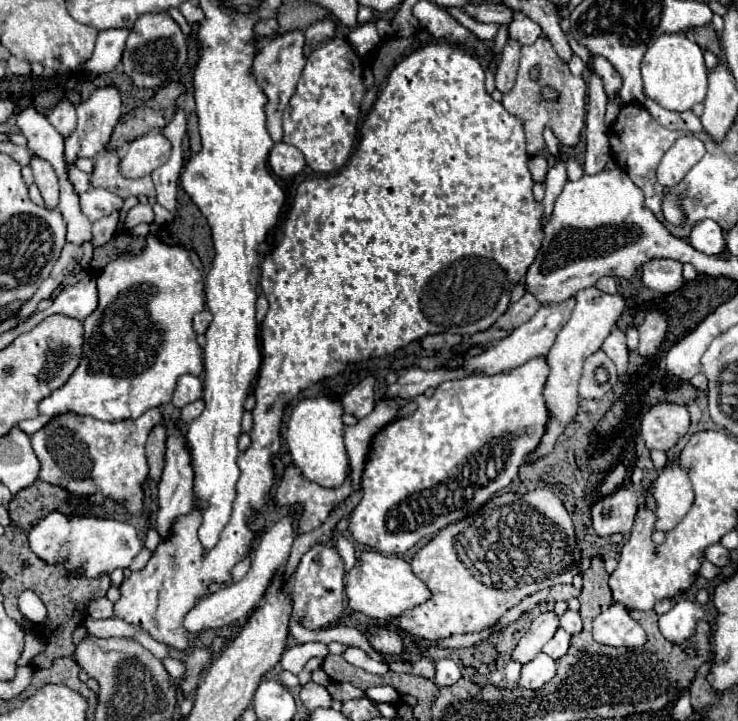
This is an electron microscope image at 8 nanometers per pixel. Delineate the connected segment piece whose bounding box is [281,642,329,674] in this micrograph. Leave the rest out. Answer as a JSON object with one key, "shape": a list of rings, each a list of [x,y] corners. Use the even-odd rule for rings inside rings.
{"shape":[[[297,644],[293,648],[287,648],[281,656],[281,666],[283,670],[289,670],[293,674],[299,674],[305,666],[305,662],[313,656],[319,656],[319,658],[325,658],[329,652],[327,652],[327,646],[325,644]]]}

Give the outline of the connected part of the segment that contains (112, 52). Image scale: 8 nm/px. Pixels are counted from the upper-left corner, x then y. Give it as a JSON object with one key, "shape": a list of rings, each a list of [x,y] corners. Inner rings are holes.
{"shape":[[[103,30],[97,34],[95,50],[87,62],[81,64],[81,70],[85,74],[105,74],[111,72],[119,62],[125,48],[129,30]]]}

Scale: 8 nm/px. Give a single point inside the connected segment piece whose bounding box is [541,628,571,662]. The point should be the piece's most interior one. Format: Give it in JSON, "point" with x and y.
{"point":[558,646]}

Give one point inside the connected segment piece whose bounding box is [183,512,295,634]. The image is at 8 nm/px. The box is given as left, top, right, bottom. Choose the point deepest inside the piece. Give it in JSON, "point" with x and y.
{"point":[233,602]}

